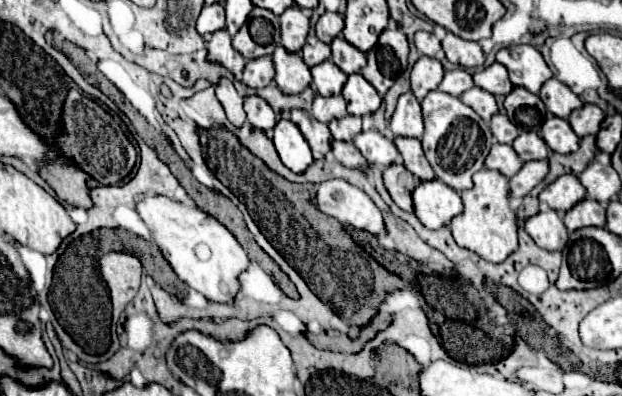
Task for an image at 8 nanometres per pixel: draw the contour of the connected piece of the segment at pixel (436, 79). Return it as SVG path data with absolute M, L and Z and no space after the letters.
M419 57L411 69L411 91L421 101L429 91L437 89L443 79L443 67L437 59Z

